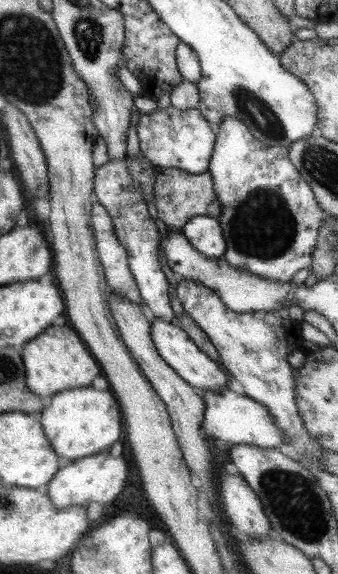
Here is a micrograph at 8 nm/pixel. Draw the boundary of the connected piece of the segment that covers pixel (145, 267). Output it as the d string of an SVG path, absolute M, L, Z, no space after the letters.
M125 158L119 161L110 161L94 172L94 196L95 200L102 204L114 220L114 229L118 239L129 252L130 271L138 283L139 293L142 294L143 303L152 314L164 321L173 321L175 312L169 306L167 288L169 282L161 270L160 238L157 226L149 220L149 208L143 201L139 189L135 187L135 181L131 179L131 170L127 169Z

